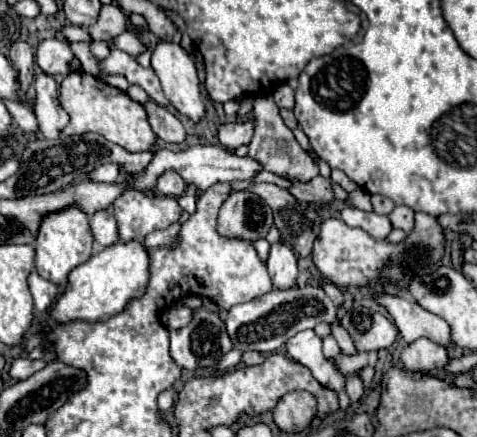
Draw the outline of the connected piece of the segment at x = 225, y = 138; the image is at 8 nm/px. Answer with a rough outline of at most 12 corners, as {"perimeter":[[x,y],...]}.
{"perimeter":[[255,121],[223,123],[219,141],[229,151],[251,141]]}

